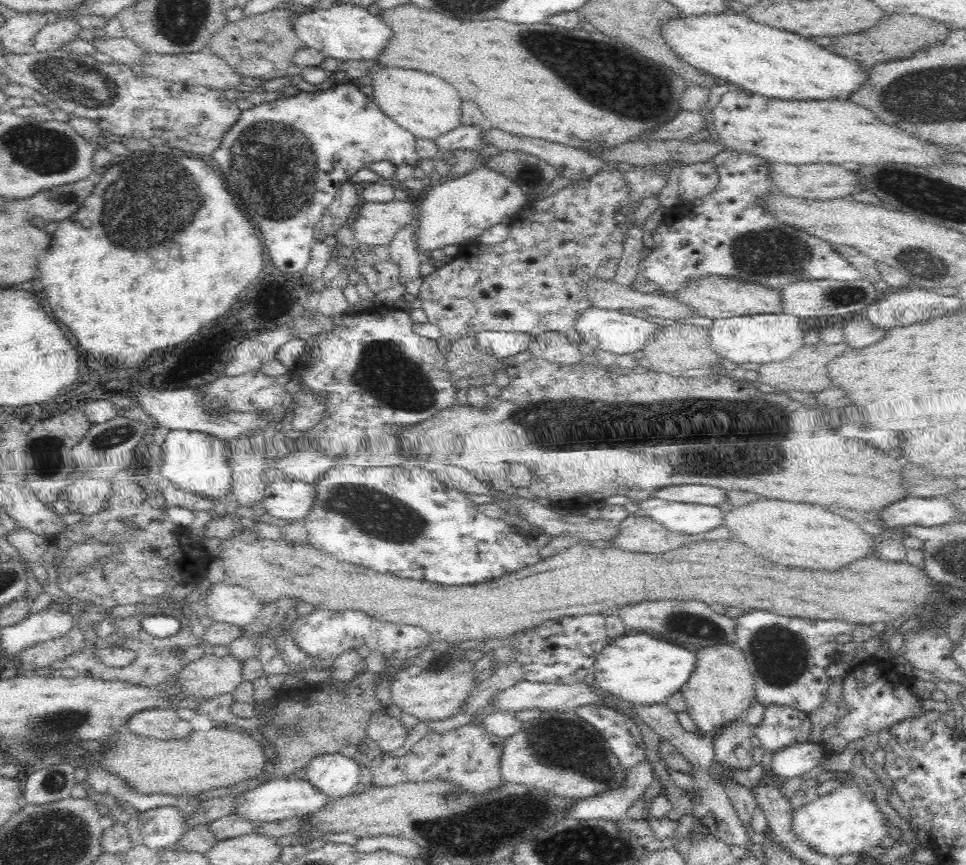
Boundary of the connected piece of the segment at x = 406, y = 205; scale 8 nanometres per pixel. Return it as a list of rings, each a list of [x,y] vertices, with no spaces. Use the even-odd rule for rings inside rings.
[[[414,196],[405,202],[362,202],[349,227],[354,230],[357,242],[373,247],[388,246],[399,228],[411,224],[416,216]]]

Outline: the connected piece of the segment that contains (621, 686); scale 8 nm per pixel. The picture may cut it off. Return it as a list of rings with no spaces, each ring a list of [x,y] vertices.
[[[625,633],[612,640],[598,656],[594,678],[604,693],[632,703],[634,707],[665,705],[667,699],[681,688],[696,668],[696,652],[656,639],[643,633]]]

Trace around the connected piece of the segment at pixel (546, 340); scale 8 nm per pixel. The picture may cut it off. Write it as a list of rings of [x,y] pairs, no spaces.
[[[545,332],[538,335],[531,335],[528,341],[527,350],[534,358],[543,358],[551,363],[576,364],[584,359],[584,354],[578,349],[577,345],[568,341],[563,332]]]

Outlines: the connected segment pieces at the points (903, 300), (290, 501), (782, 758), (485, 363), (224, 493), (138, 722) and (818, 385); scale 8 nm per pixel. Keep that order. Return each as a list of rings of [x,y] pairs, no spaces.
[[[909,287],[888,292],[882,300],[864,308],[864,313],[878,328],[894,328],[918,320],[928,320],[928,316],[936,314],[934,310],[940,310],[944,306],[948,306],[948,302],[942,302],[942,296]]]
[[[276,476],[265,486],[263,507],[272,518],[302,520],[315,499],[312,484]]]
[[[797,742],[773,752],[770,775],[792,779],[811,772],[826,758],[821,743]]]
[[[465,336],[454,341],[448,350],[445,370],[449,372],[452,387],[468,390],[475,386],[483,388],[484,384],[494,383],[494,374],[498,370],[511,370],[504,368],[495,356],[486,356],[474,348],[474,340]]]
[[[171,430],[161,444],[161,476],[177,489],[198,493],[210,500],[231,500],[232,473],[226,442],[216,436],[188,430]]]
[[[171,709],[144,710],[140,716],[127,720],[124,729],[142,736],[155,736],[162,740],[184,738],[192,728],[188,720],[180,719]]]
[[[822,341],[816,344],[804,344],[786,360],[760,365],[755,371],[758,373],[759,381],[762,384],[768,384],[775,390],[779,389],[781,392],[803,390],[813,395],[816,392],[833,387],[833,384],[830,384],[830,380],[828,380],[828,376],[826,376],[828,363],[833,358],[841,355],[846,348],[849,348],[849,346],[845,341],[833,345],[823,343]]]

